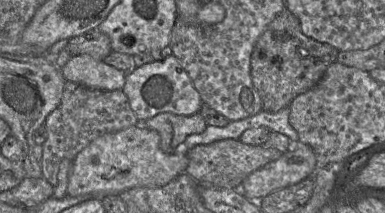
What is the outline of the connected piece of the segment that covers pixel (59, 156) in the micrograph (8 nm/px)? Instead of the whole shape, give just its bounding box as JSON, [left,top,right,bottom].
[41,81,141,187]

